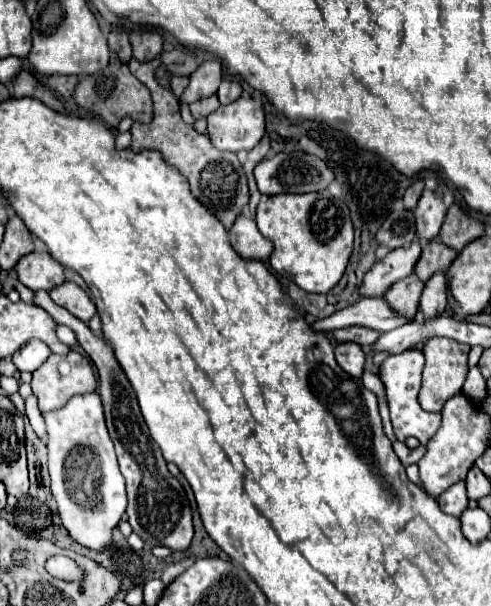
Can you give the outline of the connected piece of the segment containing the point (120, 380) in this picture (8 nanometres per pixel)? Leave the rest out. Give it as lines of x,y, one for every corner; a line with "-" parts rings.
35,291
33,303
43,307
51,317
55,317
55,321
59,325
67,325
69,329
73,329
81,349
91,357
91,361
97,367
99,395
101,395
103,407
105,407
107,429
115,443
121,475
125,477
125,483
127,483
127,515
129,515
133,533
137,533
151,547
165,545
173,551
185,551
193,539
193,519
191,519
191,507
189,507
187,495
185,495
181,483
167,471
167,463
161,455
161,449
149,435
149,429
147,429
143,415
139,411
139,405
137,405
137,397
135,397
123,369
119,367
119,363
113,355
113,349
101,337
95,337
91,333
91,329
87,327
87,323
79,321
67,309
53,303
47,291

